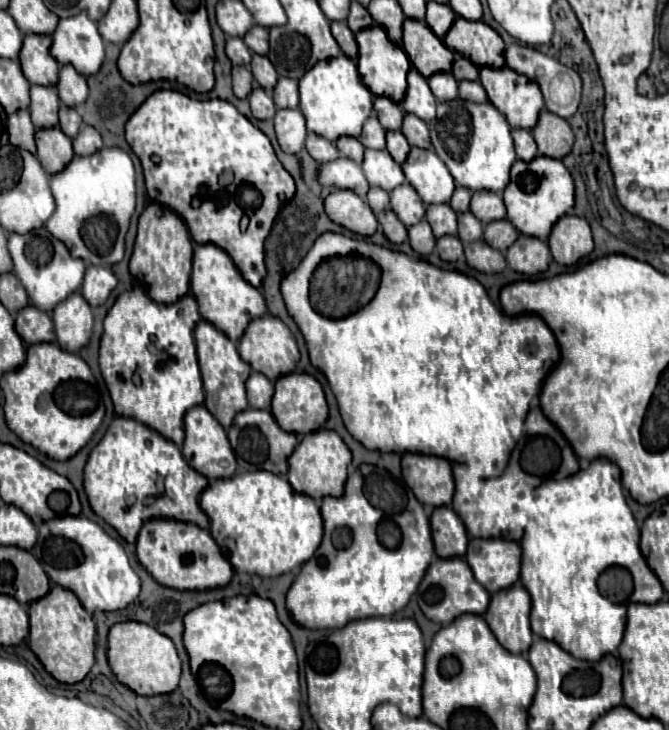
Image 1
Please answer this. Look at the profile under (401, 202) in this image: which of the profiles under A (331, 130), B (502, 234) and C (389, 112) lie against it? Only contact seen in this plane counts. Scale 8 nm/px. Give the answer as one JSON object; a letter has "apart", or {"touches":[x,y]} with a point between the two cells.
{"A":"apart","B":"apart","C":"apart"}

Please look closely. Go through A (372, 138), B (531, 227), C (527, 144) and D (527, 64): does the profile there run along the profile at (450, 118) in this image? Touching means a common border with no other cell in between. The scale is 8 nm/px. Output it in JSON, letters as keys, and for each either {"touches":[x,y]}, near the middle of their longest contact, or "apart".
{"A":"apart","B":{"touches":[509,176]},"C":{"touches":[513,143]},"D":"apart"}

